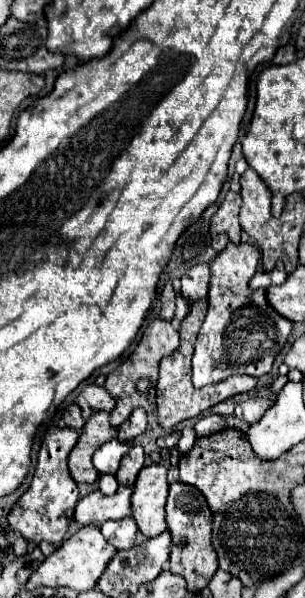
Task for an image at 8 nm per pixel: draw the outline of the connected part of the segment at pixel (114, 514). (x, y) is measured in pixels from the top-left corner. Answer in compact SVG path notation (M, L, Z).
M119 487L115 495L107 497L101 491L93 491L85 495L75 509L75 519L81 525L103 523L107 519L121 519L131 515L131 487Z

